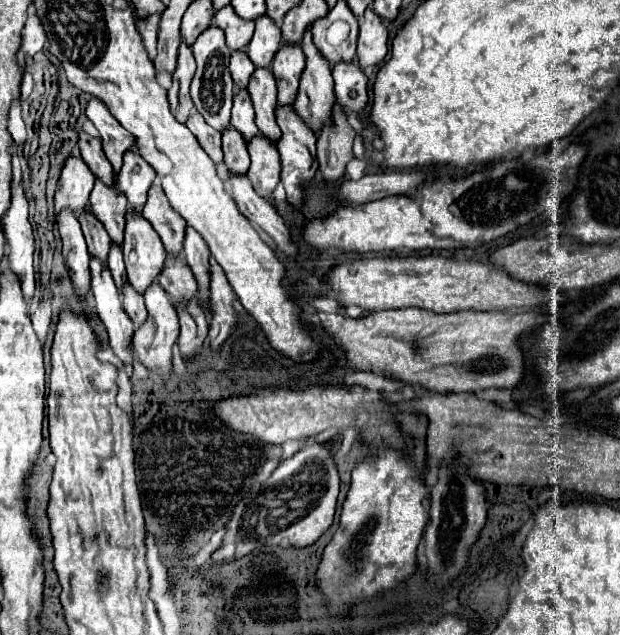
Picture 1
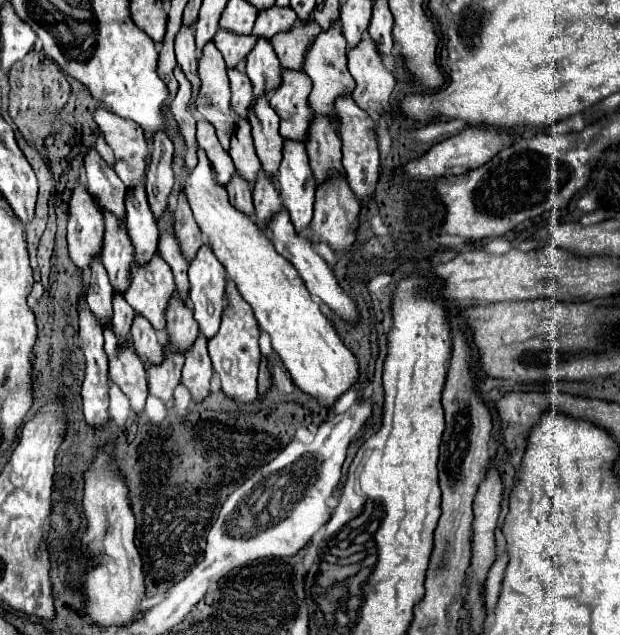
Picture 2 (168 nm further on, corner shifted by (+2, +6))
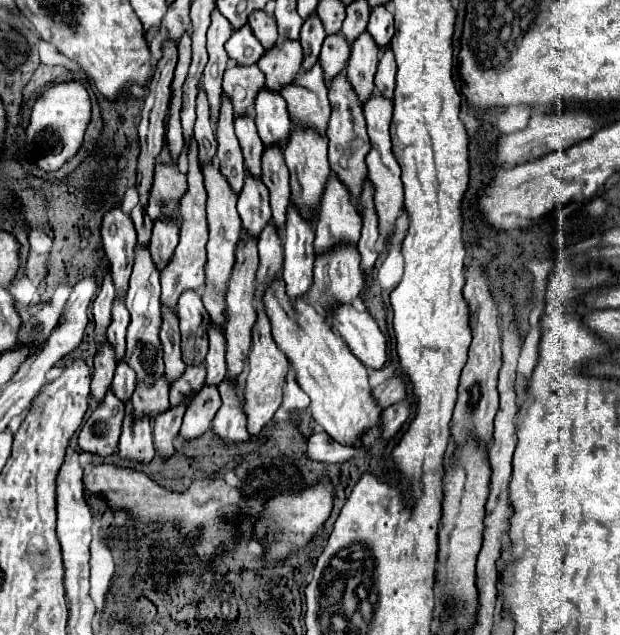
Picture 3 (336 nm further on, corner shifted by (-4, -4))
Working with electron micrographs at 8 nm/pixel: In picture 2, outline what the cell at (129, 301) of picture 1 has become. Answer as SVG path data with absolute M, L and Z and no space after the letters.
M134 314L132 346L136 348L136 352L140 354L144 362L162 360L162 344L158 338L158 332L152 328L152 324L142 314Z

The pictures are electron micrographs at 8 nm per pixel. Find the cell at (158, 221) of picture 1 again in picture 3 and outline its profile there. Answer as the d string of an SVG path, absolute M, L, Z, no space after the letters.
M186 290L178 300L180 338L182 338L182 360L190 366L204 364L208 354L208 320L202 306L202 298L194 290Z

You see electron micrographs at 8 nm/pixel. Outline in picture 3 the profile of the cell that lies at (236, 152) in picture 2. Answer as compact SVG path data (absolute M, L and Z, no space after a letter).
M246 176L236 208L238 216L242 218L242 230L252 238L260 238L260 232L270 222L270 204L266 186L260 180L254 182L254 178Z

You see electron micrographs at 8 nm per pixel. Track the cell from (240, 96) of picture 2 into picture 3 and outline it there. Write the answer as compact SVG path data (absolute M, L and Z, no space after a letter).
M244 118L242 122L234 122L236 126L236 136L244 154L244 168L252 178L262 178L262 168L260 168L260 158L262 158L262 142L258 138L258 130L254 126L252 118Z

